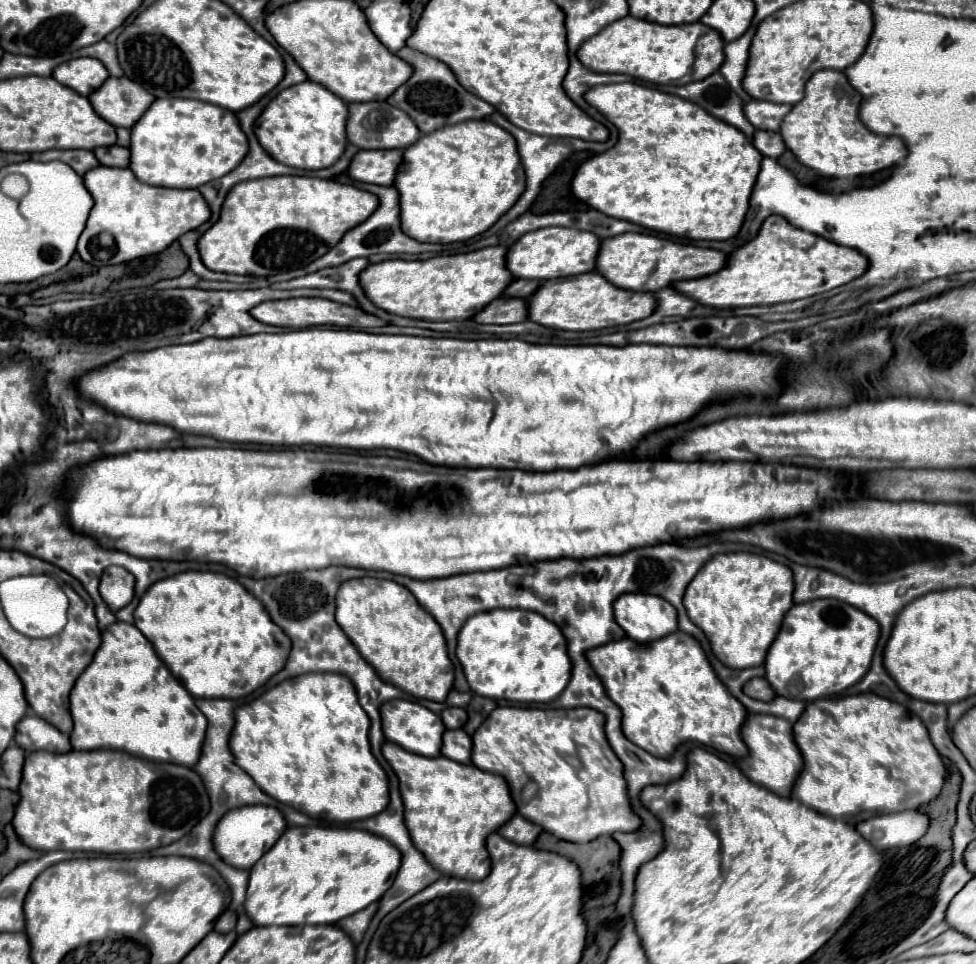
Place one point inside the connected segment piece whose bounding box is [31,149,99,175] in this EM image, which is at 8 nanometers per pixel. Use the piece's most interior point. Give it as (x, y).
(81, 161)

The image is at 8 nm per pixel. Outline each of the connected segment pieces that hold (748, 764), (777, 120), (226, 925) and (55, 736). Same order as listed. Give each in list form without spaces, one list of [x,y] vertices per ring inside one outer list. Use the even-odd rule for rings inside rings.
[[[751,713],[747,717],[747,725],[743,725],[743,741],[749,747],[749,755],[745,759],[741,759],[741,763],[739,763],[741,771],[753,783],[767,787],[781,797],[789,797],[791,795],[789,791],[793,789],[793,785],[803,769],[801,751],[793,737],[793,723],[789,723],[781,717],[773,717],[773,715]]]
[[[751,99],[743,109],[745,109],[745,117],[753,123],[755,129],[779,131],[779,125],[781,125],[783,117],[791,111],[791,105],[779,105],[779,103],[771,103],[771,101]]]
[[[227,909],[227,911],[217,919],[215,931],[219,931],[219,933],[229,933],[229,931],[235,929],[235,925],[237,925],[237,913],[231,911],[231,909]]]
[[[27,715],[17,725],[15,743],[21,745],[25,751],[51,751],[51,753],[71,751],[69,735],[61,733],[57,727],[35,715]]]

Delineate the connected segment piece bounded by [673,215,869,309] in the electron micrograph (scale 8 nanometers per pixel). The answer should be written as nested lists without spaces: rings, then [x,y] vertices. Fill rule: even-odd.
[[[771,215],[761,225],[759,235],[729,255],[727,265],[713,275],[679,281],[673,287],[701,305],[735,309],[749,305],[775,305],[821,295],[861,277],[869,267],[863,253],[841,247],[825,237],[793,227],[785,217]]]

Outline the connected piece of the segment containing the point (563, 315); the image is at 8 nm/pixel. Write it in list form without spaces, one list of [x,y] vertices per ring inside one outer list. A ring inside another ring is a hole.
[[[597,271],[587,275],[563,277],[541,283],[535,295],[529,297],[529,319],[551,329],[565,331],[595,331],[615,325],[627,325],[649,317],[657,307],[653,293],[637,293],[609,285],[609,281]]]

